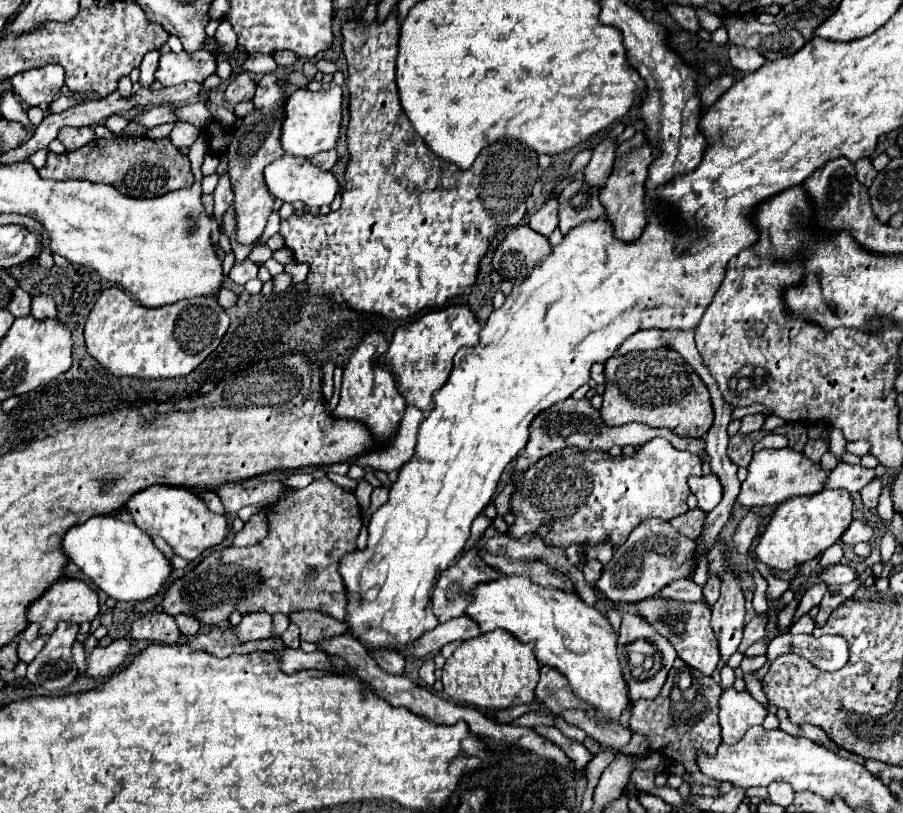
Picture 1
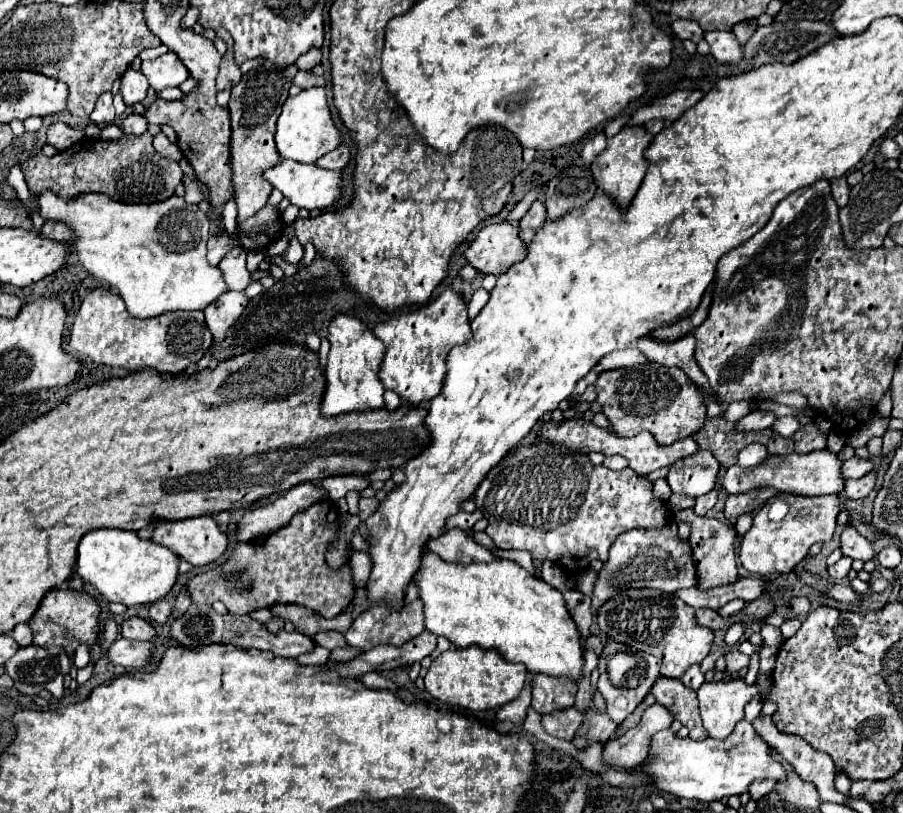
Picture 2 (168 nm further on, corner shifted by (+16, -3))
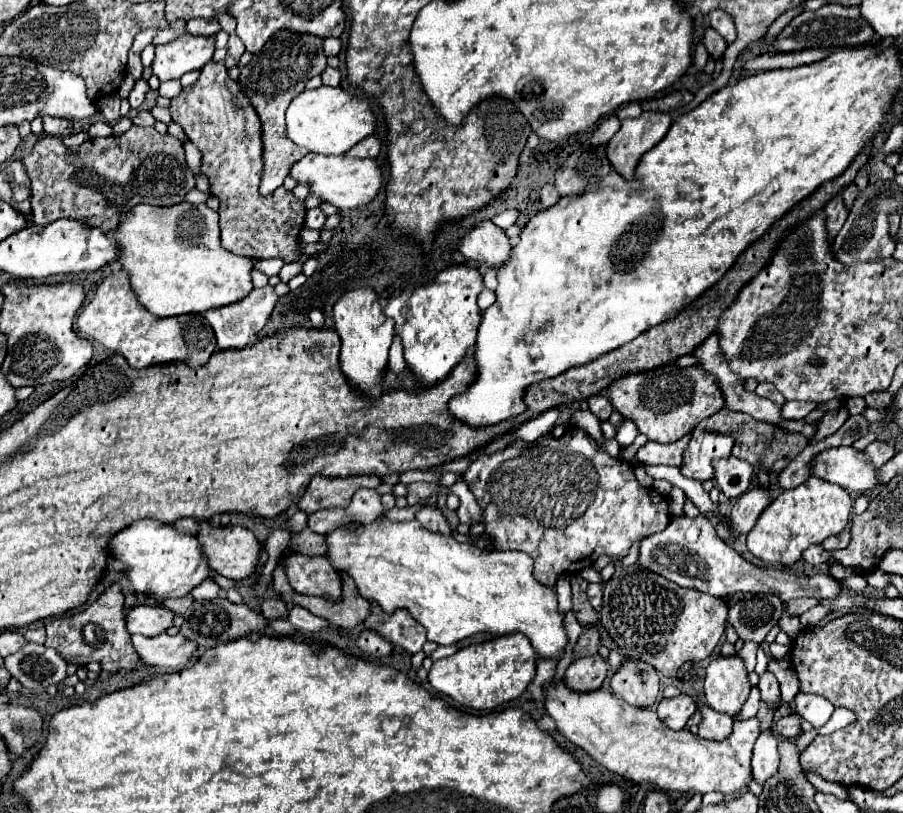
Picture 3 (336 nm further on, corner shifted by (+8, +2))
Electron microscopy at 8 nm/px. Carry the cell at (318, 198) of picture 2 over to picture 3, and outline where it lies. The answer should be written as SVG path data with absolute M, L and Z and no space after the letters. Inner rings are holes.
M306 154L302 160L292 164L290 176L298 184L306 184L310 188L310 194L322 198L324 202L330 202L332 206L346 210L346 208L358 208L368 204L382 186L382 172L376 160L370 158L348 158L348 156L322 156L322 154Z

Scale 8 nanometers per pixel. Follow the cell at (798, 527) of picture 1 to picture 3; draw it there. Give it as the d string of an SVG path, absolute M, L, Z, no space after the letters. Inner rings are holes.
M808 478L798 488L784 490L768 504L748 534L748 550L766 564L792 566L802 558L802 552L808 546L820 544L824 538L840 534L848 524L850 508L852 498L842 486L822 482L820 478Z

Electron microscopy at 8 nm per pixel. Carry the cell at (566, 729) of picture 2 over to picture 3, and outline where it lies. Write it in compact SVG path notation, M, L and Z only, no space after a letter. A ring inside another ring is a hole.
M552 680L544 688L548 692L546 712L556 722L558 732L628 782L648 784L676 794L720 792L732 796L752 780L752 748L762 732L758 718L736 720L732 734L716 742L704 740L686 728L678 732L670 730L660 722L654 708L634 708L608 690L572 692L562 682L552 686Z

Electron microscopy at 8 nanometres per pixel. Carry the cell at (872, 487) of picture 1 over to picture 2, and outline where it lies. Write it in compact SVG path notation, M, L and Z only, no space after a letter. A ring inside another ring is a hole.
M876 471L864 475L862 479L846 479L846 489L844 493L850 497L850 499L864 499L872 489L874 489L874 483L876 483Z

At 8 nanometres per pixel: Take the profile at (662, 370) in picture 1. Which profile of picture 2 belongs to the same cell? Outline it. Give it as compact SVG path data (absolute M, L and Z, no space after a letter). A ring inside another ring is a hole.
M640 365L630 369L614 369L600 373L596 381L598 403L610 419L610 429L622 437L636 437L640 431L650 431L660 445L696 433L706 421L706 403L688 375L676 367Z

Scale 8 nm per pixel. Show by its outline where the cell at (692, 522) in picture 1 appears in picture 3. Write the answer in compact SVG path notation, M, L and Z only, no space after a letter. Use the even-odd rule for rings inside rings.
M762 486L752 488L746 494L742 494L730 514L732 536L748 534L768 504L770 504L770 496L768 496L768 490L764 490Z

